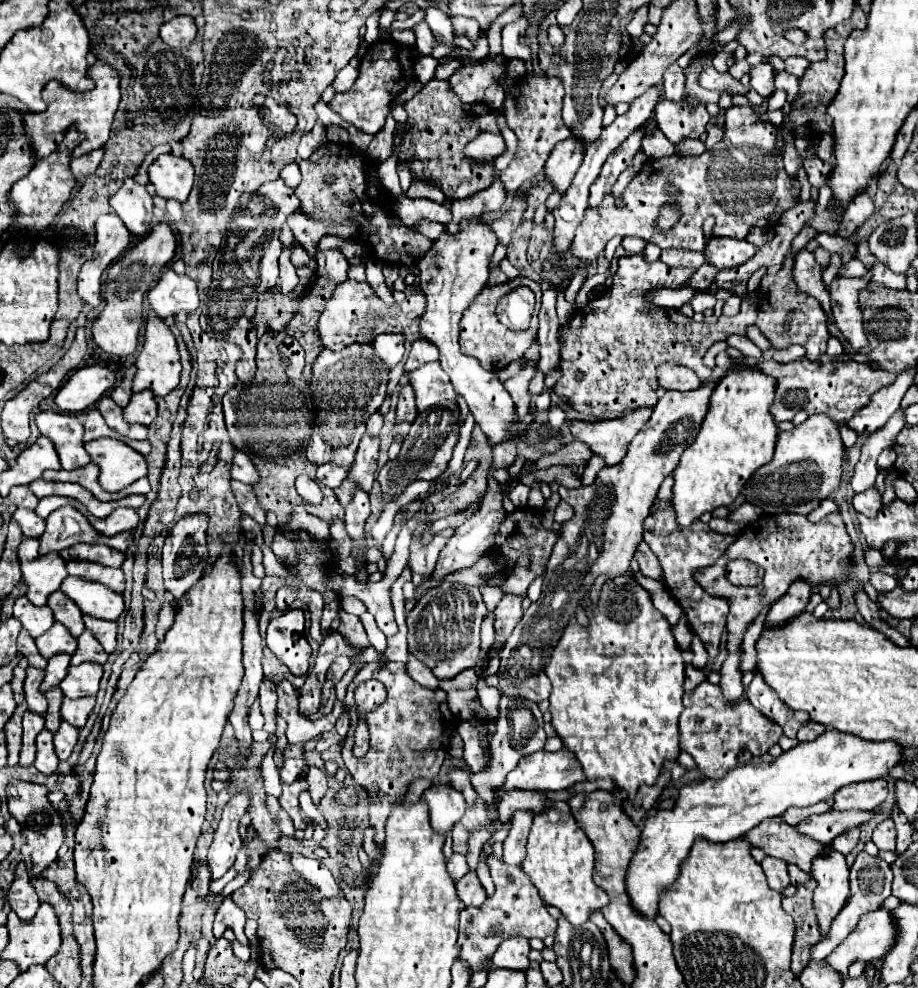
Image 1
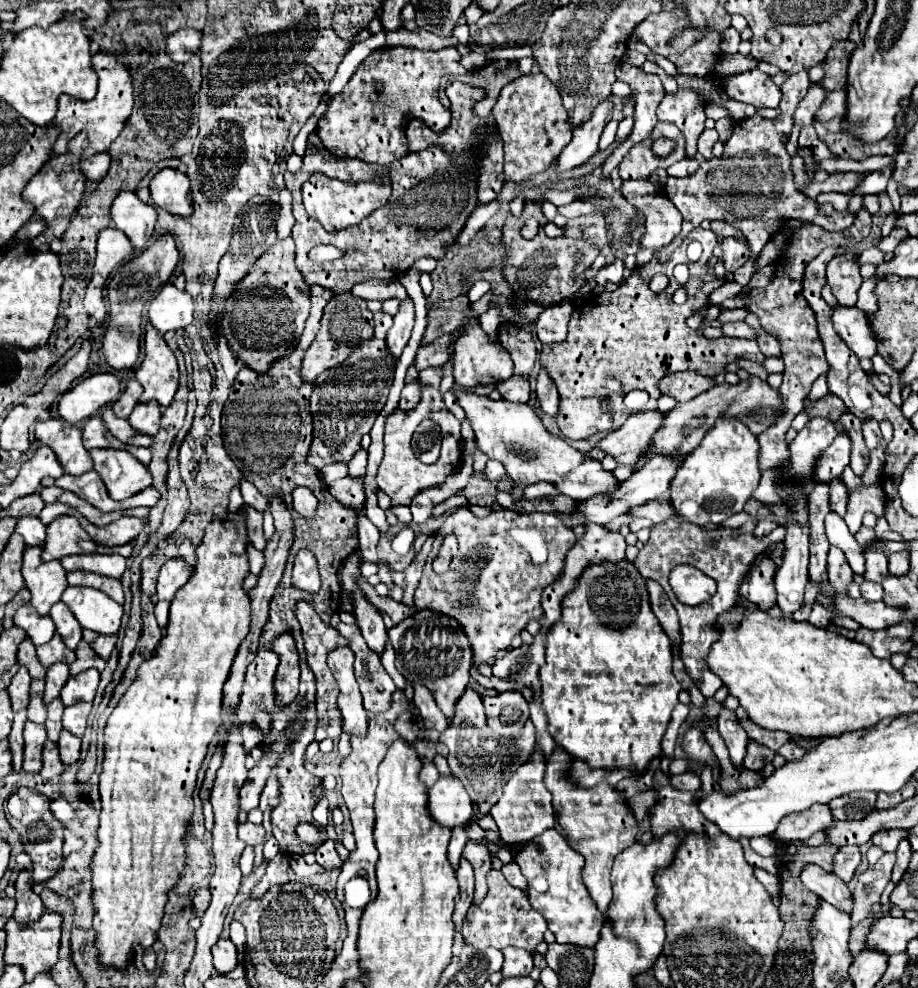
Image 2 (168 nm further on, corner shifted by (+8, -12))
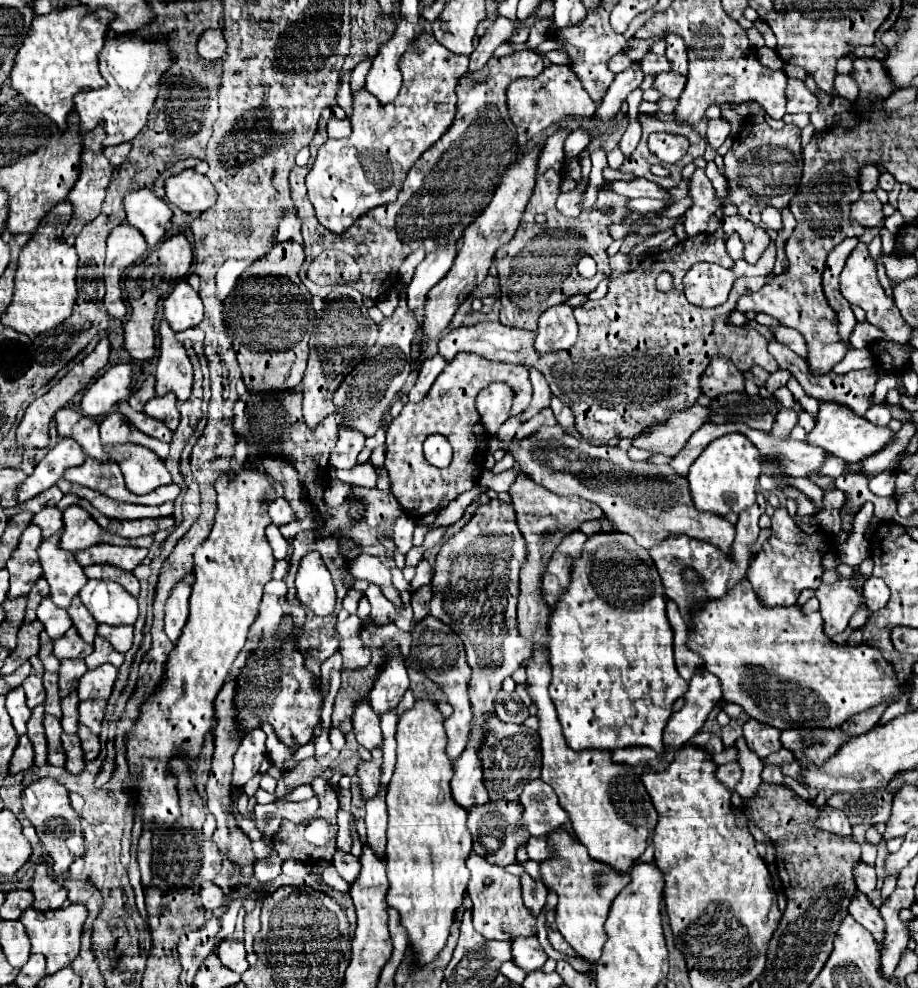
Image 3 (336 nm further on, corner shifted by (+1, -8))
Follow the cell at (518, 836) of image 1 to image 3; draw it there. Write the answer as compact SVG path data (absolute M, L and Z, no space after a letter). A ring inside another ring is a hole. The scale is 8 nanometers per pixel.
M524 874L520 878L522 882L522 894L524 894L524 906L534 914L538 916L546 904L546 886L542 882L536 882L532 880L528 874Z

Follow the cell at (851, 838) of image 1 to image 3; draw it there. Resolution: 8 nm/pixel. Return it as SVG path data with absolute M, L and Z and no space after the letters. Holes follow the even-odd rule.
M858 862L858 866L854 868L854 876L856 876L856 886L860 892L870 894L876 890L876 872L872 866Z

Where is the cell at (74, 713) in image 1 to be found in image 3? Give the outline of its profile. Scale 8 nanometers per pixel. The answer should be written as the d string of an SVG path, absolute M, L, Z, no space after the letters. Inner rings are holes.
M84 700L80 702L80 724L88 726L94 734L100 734L102 720L104 720L104 710L106 710L106 700Z

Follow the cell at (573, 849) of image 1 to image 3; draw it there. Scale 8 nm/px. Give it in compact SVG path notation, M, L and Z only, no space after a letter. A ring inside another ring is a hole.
M558 836L558 856L540 864L540 872L544 882L558 894L556 926L564 940L580 958L596 964L604 946L604 922L608 918L610 904L620 890L630 884L630 872L618 872L602 862L596 862L580 842L574 844L574 840L566 840L566 836Z

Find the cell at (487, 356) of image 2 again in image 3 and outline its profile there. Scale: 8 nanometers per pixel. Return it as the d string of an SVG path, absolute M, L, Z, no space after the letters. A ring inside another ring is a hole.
M458 354L436 378L428 394L418 402L408 402L402 414L390 424L386 432L386 470L392 482L392 494L400 502L402 510L410 516L426 516L446 508L462 492L478 484L480 472L484 468L484 458L488 446L488 434L482 426L482 418L476 412L476 394L490 382L504 382L514 390L514 406L510 416L520 414L528 408L532 400L532 384L528 378L528 368L514 368L512 364L490 362L474 354ZM444 434L452 444L454 458L448 468L434 468L424 460L422 444L426 436Z

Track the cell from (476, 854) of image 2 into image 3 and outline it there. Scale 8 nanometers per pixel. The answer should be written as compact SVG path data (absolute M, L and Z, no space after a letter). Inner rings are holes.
M494 800L484 806L474 806L468 814L468 830L474 836L474 850L498 866L516 864L516 852L520 846L526 846L526 840L530 834L520 822L522 816L522 804L518 800Z

